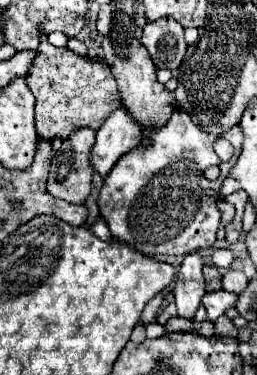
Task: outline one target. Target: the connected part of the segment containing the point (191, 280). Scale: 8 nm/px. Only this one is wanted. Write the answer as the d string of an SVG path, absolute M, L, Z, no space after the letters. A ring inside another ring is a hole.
M192 252L184 258L178 276L176 276L176 286L174 286L174 300L178 308L178 316L192 320L202 296L206 294L204 290L204 276L202 276L202 258Z

